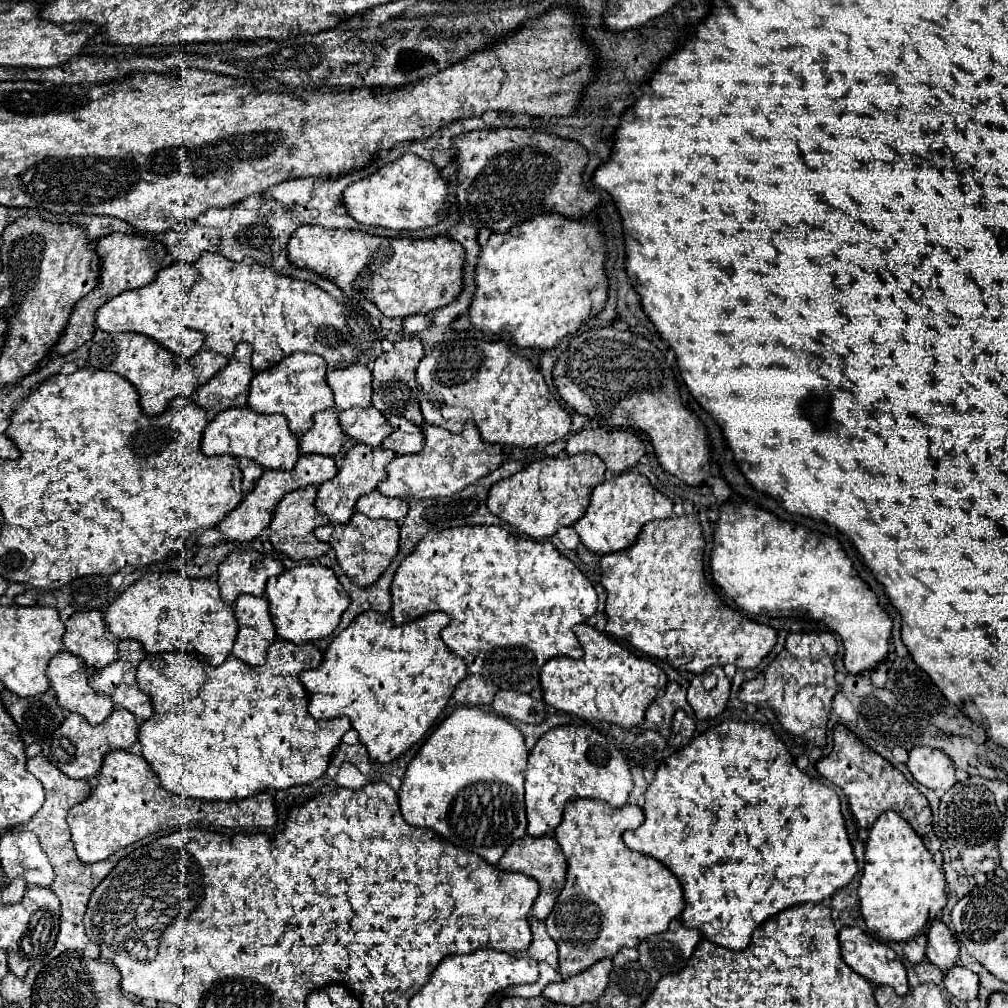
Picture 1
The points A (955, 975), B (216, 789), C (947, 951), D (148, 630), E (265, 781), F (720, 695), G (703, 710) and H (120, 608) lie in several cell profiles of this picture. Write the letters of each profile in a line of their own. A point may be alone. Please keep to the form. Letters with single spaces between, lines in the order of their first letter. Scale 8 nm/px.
A
B E
C
D H
F G

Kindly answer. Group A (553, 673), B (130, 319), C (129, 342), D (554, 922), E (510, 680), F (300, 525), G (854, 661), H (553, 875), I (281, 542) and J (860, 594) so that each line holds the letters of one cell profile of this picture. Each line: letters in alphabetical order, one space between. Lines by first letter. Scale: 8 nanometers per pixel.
A
B
C
D
E
F I
G J
H

